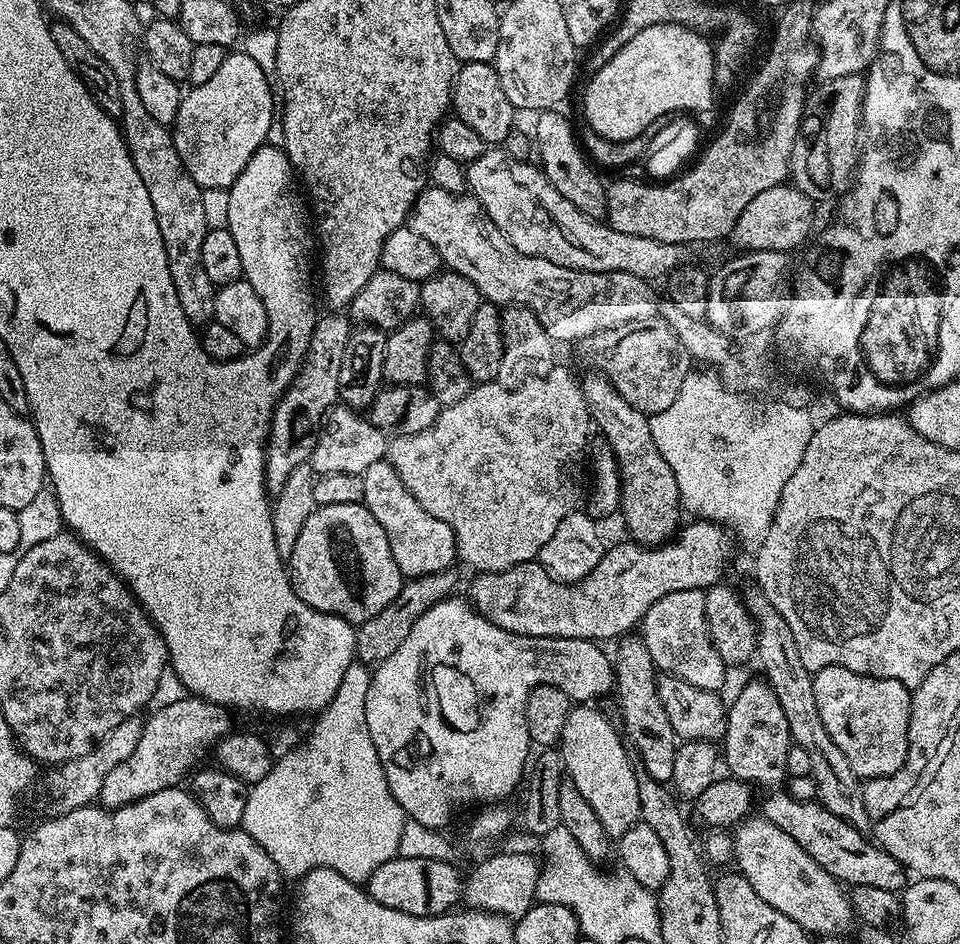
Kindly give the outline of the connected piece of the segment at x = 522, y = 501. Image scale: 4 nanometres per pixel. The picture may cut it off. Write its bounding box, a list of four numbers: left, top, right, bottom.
[386,366,593,573]

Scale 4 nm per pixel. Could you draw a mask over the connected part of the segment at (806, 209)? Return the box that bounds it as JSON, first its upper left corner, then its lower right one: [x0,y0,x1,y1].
[730,184,812,254]

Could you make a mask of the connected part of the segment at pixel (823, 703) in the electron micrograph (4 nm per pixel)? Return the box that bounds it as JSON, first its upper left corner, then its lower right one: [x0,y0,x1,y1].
[812,666,912,782]

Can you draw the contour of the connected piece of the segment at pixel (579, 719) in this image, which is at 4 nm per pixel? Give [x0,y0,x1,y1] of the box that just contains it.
[558,706,641,838]

